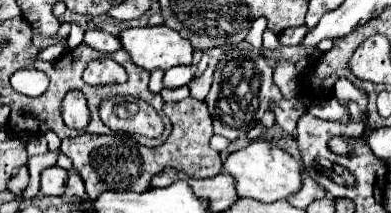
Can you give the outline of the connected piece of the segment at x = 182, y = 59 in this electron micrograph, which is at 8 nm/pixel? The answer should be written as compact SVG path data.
M167 25L127 29L121 33L121 43L131 59L147 71L165 71L175 65L193 63L193 47L189 41Z

